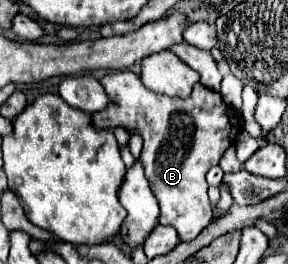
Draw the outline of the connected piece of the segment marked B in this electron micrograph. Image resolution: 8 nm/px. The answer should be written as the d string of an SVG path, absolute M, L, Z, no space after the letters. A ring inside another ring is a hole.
M130 70L110 72L100 78L100 84L108 94L108 106L90 114L92 126L98 130L126 128L130 134L142 136L142 166L152 194L160 204L158 222L174 226L180 240L194 240L212 216L206 172L218 164L220 156L236 140L240 132L240 114L230 106L224 106L220 94L200 82L186 100L148 90L140 76ZM176 112L188 112L188 124L176 128L176 120L172 120ZM234 122L238 122L238 130Z

